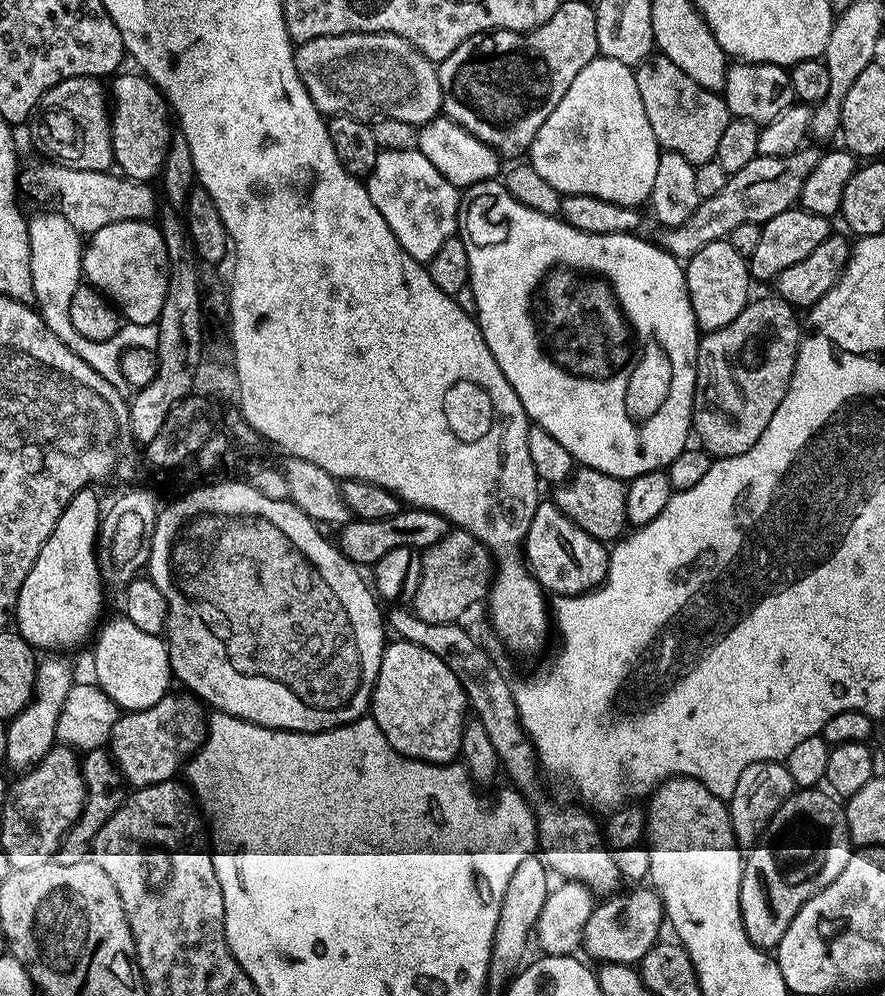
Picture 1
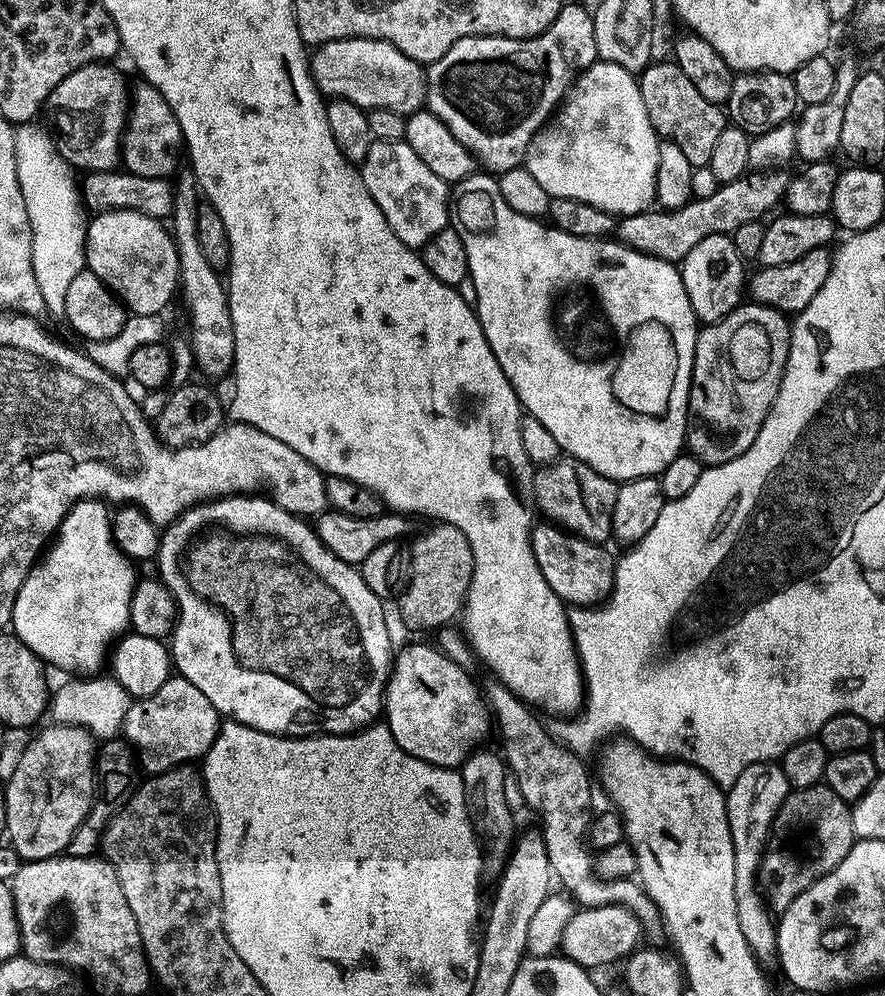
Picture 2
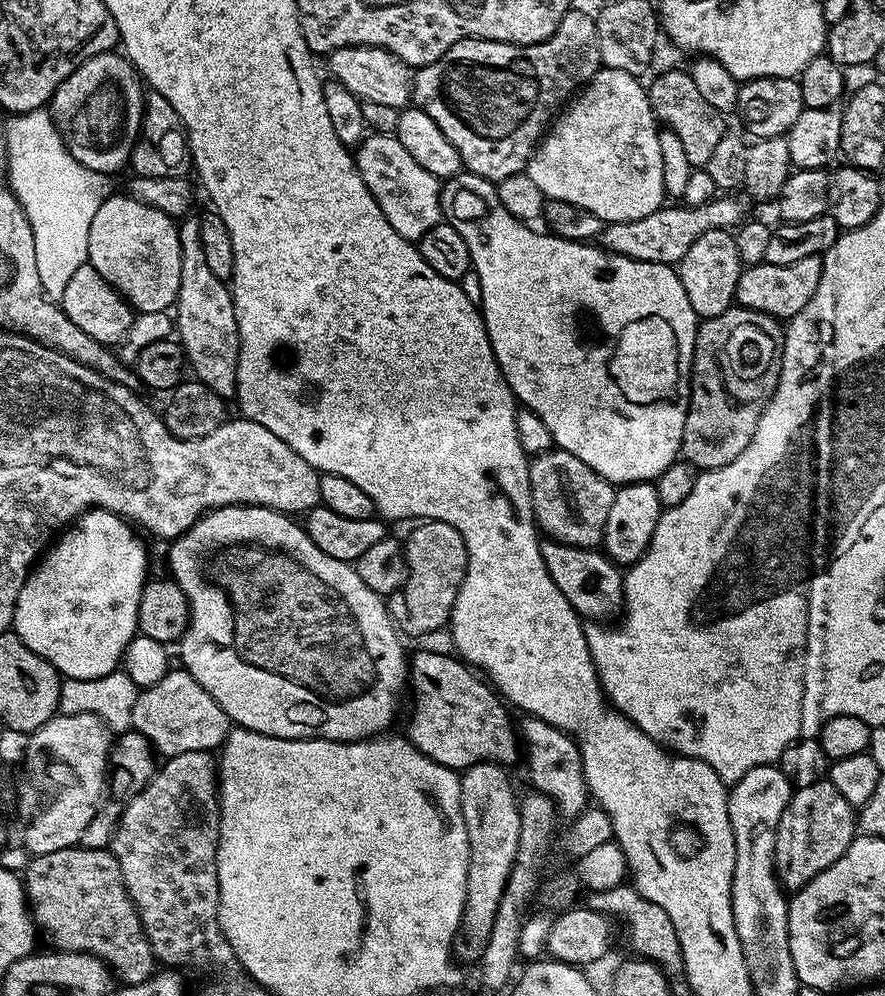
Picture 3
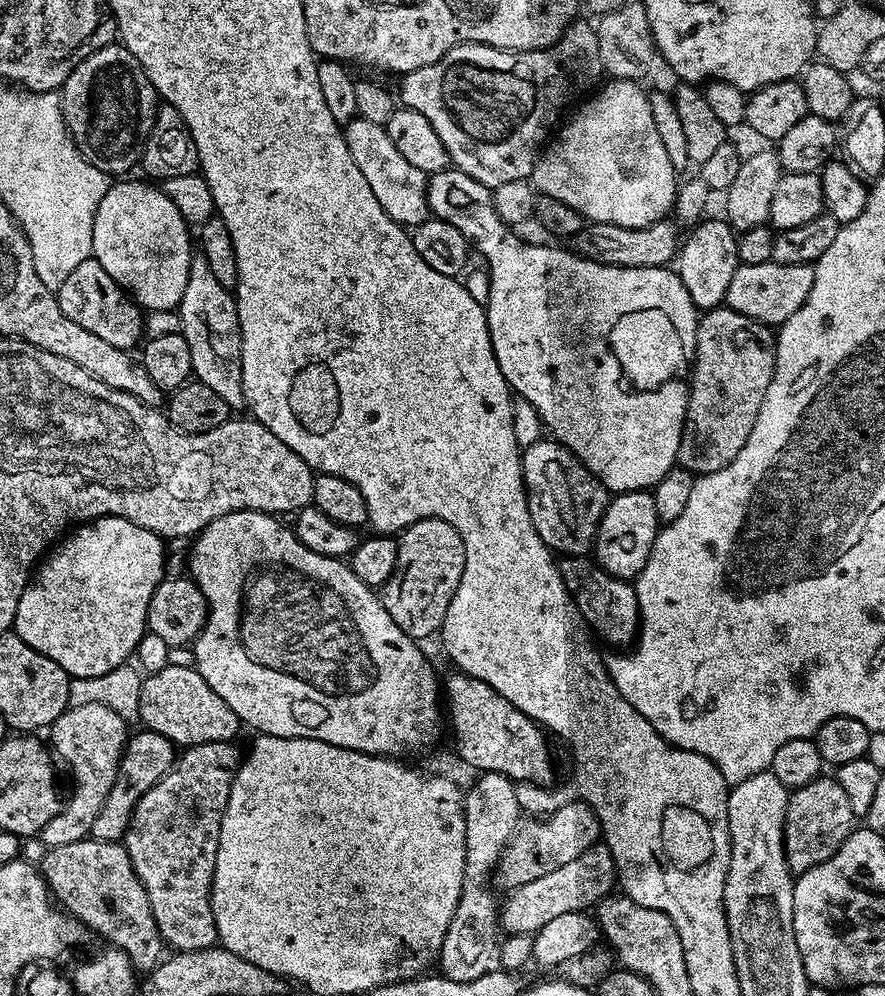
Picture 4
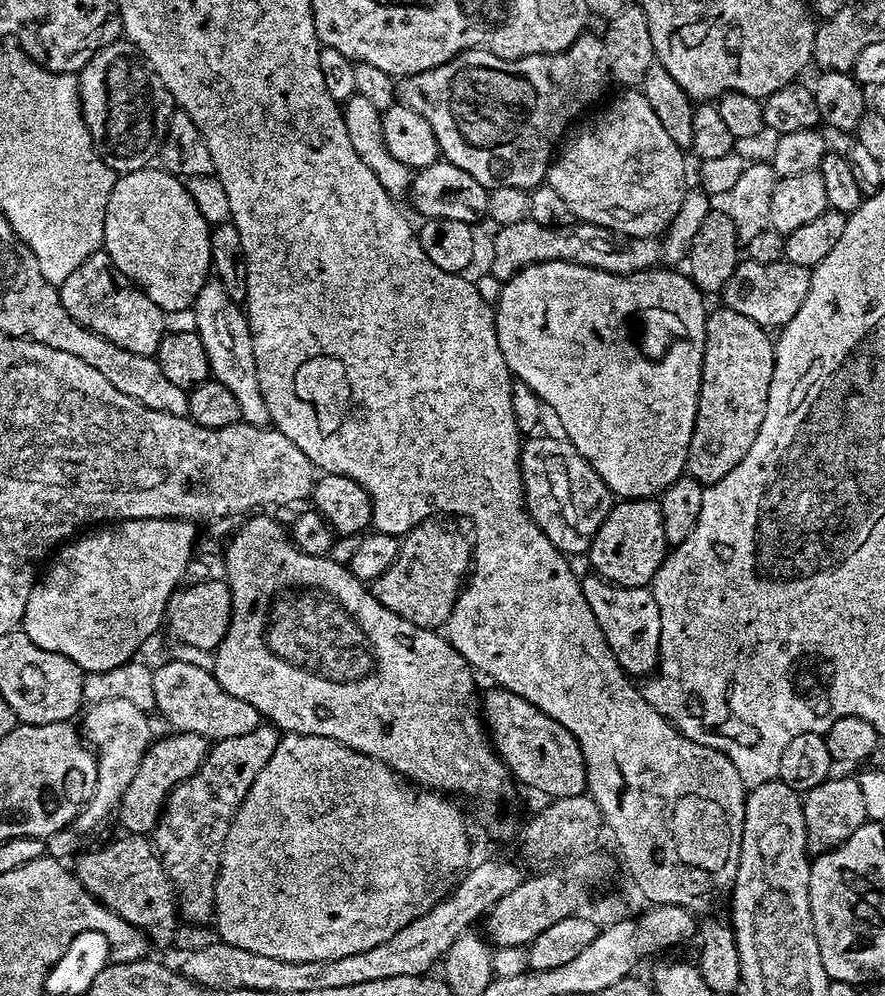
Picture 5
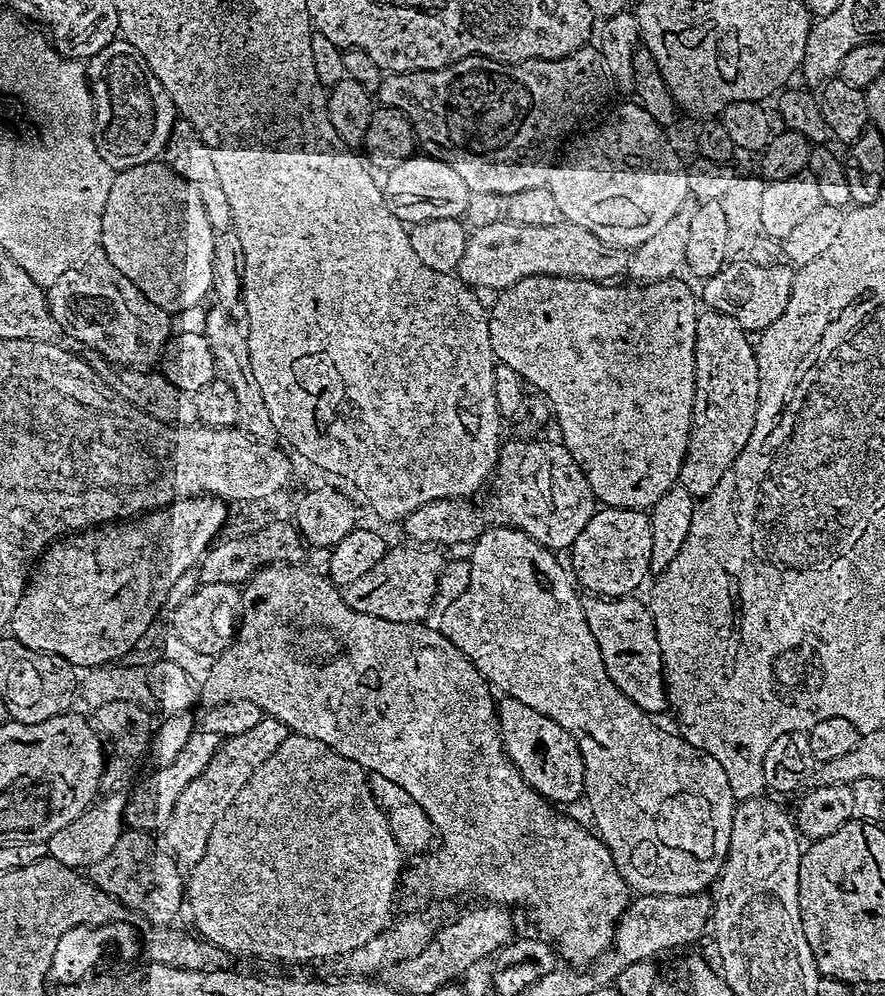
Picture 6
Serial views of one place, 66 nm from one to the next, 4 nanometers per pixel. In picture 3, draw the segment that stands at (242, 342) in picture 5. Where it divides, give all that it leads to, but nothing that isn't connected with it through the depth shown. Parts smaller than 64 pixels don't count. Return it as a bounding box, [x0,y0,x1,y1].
[174,218,240,398]

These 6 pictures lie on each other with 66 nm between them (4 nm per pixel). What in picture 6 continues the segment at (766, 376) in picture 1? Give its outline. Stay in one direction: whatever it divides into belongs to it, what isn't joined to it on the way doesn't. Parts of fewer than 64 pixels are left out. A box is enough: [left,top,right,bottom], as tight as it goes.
[679,310,760,498]

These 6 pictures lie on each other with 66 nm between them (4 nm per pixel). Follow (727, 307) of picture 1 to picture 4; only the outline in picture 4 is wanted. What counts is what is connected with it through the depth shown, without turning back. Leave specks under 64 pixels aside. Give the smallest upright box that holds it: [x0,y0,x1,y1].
[674,218,740,310]

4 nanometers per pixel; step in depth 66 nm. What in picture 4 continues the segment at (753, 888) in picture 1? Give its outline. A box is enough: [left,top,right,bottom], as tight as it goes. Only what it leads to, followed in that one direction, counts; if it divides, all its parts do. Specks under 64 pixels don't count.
[784,775,857,874]

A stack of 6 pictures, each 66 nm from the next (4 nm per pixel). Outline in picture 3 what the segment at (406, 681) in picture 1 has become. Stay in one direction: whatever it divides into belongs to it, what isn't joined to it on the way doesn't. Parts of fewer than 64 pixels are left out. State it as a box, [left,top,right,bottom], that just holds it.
[407,652,518,770]

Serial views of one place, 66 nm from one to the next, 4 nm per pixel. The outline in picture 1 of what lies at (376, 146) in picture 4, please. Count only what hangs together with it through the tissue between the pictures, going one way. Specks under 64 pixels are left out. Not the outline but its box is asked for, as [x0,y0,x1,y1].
[366,148,462,262]

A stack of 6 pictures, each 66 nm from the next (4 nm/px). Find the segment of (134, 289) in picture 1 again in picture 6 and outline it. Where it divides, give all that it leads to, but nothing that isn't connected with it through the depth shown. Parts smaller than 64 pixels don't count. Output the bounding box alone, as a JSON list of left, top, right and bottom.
[98,162,216,314]

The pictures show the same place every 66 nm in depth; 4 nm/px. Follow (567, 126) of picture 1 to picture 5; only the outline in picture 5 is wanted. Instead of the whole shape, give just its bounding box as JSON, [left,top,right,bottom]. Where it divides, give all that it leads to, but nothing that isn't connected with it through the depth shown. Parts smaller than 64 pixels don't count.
[546,90,686,236]

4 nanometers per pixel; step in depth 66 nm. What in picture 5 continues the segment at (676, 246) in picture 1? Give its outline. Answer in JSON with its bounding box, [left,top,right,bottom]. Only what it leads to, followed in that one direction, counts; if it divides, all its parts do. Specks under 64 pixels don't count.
[492,219,662,282]

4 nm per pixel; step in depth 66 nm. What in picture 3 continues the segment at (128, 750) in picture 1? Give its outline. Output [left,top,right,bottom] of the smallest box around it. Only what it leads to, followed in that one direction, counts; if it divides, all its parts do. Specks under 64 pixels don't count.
[132,670,228,757]

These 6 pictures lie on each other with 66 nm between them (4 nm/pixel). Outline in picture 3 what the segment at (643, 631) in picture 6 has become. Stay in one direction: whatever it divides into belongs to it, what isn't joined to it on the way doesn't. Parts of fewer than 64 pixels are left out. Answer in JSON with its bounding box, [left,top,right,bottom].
[540,538,625,622]

